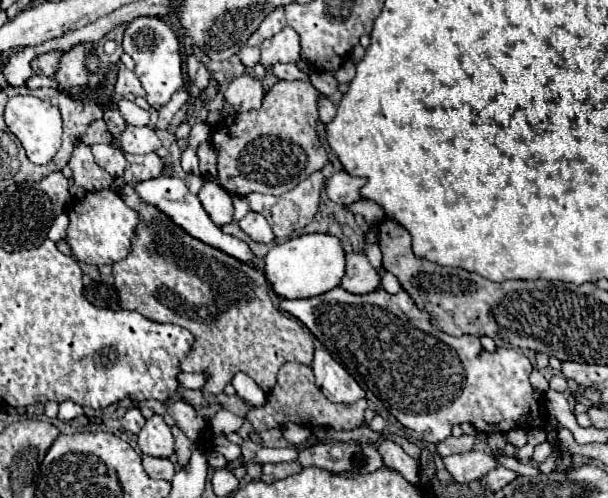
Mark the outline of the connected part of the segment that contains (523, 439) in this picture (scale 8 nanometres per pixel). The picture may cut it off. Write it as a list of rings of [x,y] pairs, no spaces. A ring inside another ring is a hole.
[[[521,428],[507,432],[507,434],[505,434],[505,438],[507,438],[507,442],[509,442],[509,444],[513,444],[515,448],[521,448],[521,446],[525,446],[525,444],[527,444],[527,432],[525,432],[525,430],[521,430]]]

